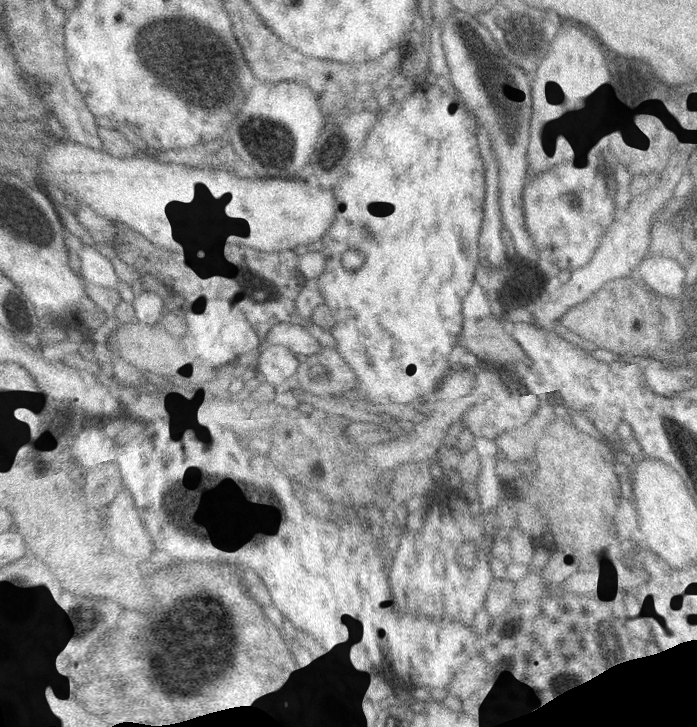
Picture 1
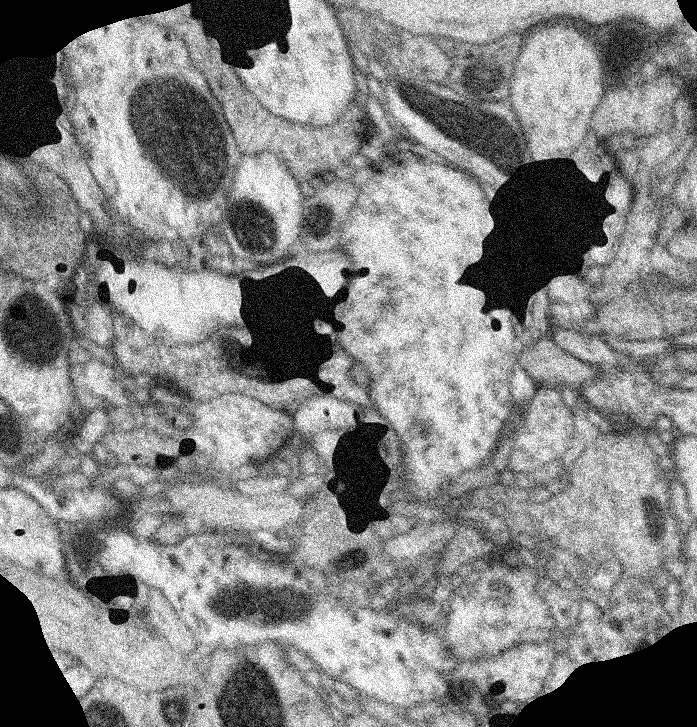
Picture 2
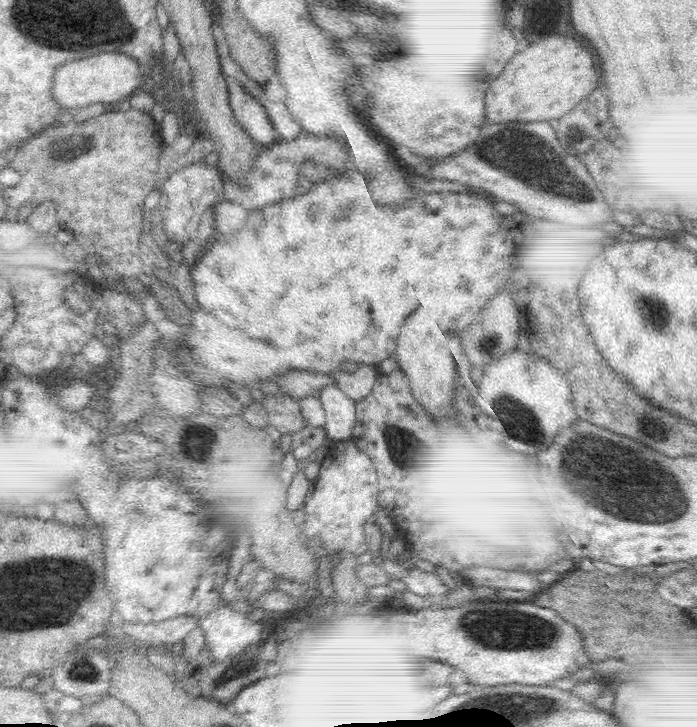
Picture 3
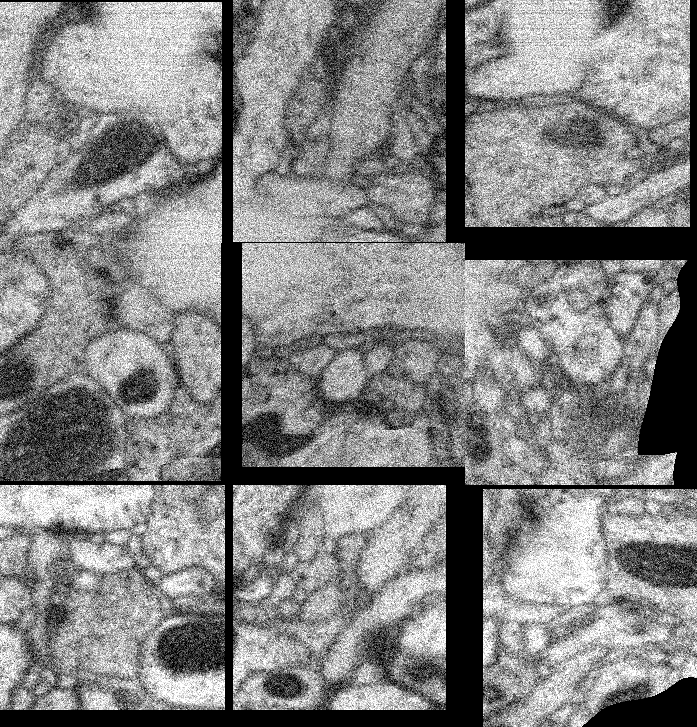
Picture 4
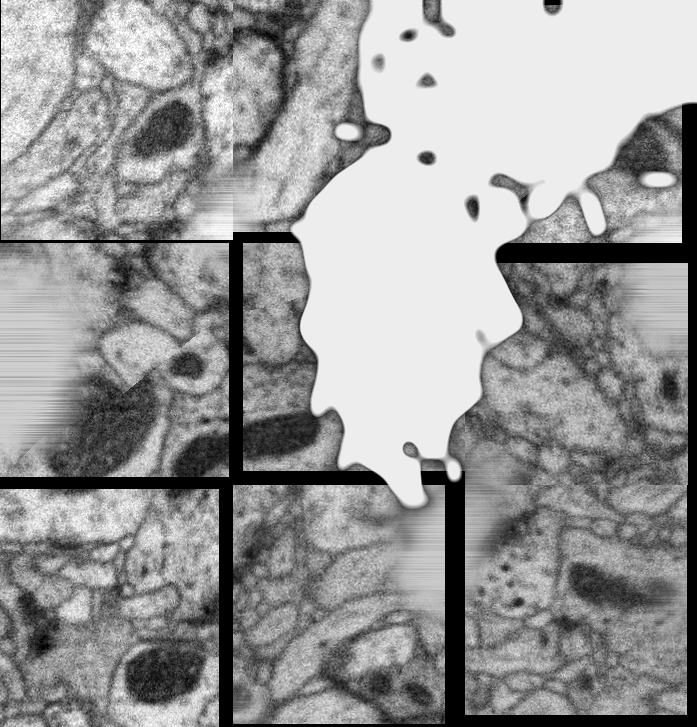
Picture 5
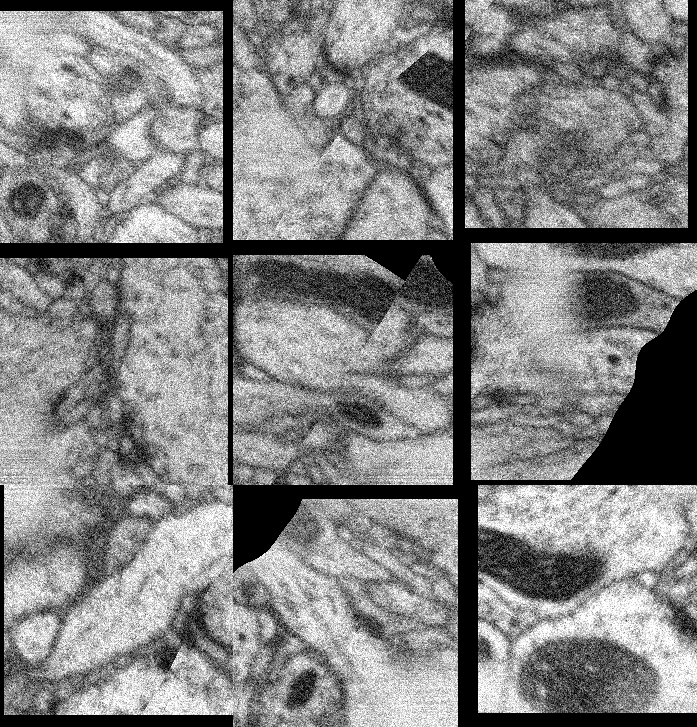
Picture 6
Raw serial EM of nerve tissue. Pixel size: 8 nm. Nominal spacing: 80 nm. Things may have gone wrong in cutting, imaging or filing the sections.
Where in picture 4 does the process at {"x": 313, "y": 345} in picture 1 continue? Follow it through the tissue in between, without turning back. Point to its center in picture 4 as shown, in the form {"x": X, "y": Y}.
{"x": 344, "y": 378}

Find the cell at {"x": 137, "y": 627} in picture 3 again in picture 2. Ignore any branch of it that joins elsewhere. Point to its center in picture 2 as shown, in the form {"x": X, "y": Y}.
{"x": 170, "y": 627}

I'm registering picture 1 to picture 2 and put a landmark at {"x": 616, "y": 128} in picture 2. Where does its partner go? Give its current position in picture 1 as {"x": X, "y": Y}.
{"x": 611, "y": 148}

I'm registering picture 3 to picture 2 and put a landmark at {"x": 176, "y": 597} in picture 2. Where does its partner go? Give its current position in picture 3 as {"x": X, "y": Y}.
{"x": 172, "y": 610}

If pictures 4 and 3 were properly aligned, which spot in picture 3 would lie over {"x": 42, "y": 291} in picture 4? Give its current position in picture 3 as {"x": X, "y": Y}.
{"x": 594, "y": 301}

